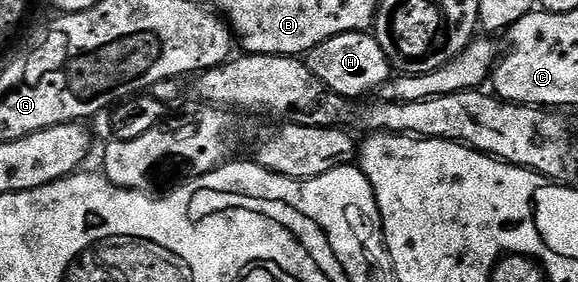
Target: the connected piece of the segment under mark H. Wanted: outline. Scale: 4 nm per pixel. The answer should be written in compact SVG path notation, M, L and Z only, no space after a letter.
M368 31L330 37L330 41L322 41L322 45L308 52L306 62L318 81L349 101L356 101L359 95L368 95L371 91L372 94L379 92L394 75L392 64L388 62L386 53L382 53L382 45L378 45L375 34Z

